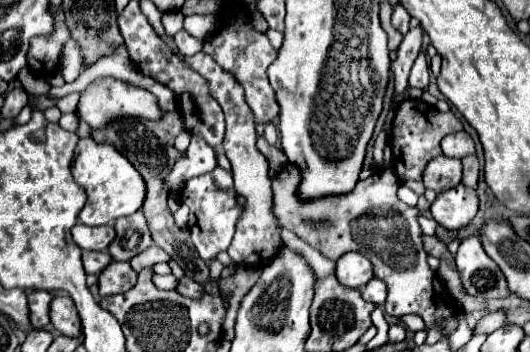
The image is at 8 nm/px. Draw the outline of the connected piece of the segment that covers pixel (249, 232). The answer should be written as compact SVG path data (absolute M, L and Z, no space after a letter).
M202 51L192 57L182 57L182 61L208 81L212 97L220 103L220 107L226 115L226 137L224 137L222 149L232 163L234 189L236 189L238 195L242 195L246 199L244 209L242 209L242 213L236 221L236 235L234 235L234 239L228 247L228 255L236 265L264 267L276 255L276 251L282 247L280 237L278 237L280 225L276 223L276 219L272 217L272 211L270 211L272 189L270 189L270 177L268 177L268 161L256 149L256 127L254 127L252 111L248 109L248 105L244 101L244 89L240 87L240 83L230 73L220 69L212 61L212 57L208 57Z

